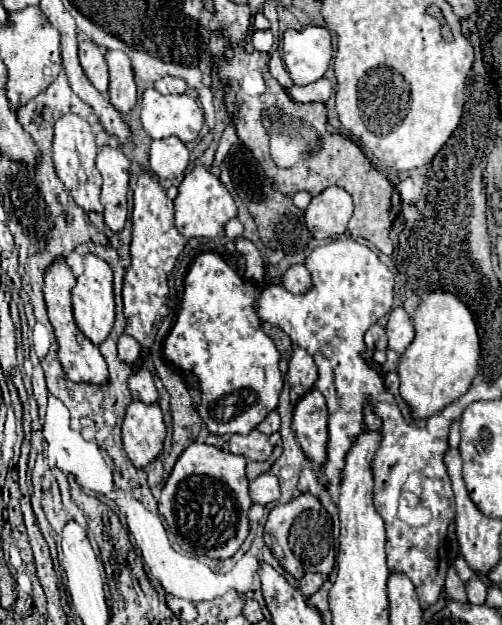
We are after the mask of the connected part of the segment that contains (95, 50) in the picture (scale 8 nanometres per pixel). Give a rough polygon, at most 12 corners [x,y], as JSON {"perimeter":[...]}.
{"perimeter":[[94,42],[78,44],[92,86],[108,96],[108,66]]}

